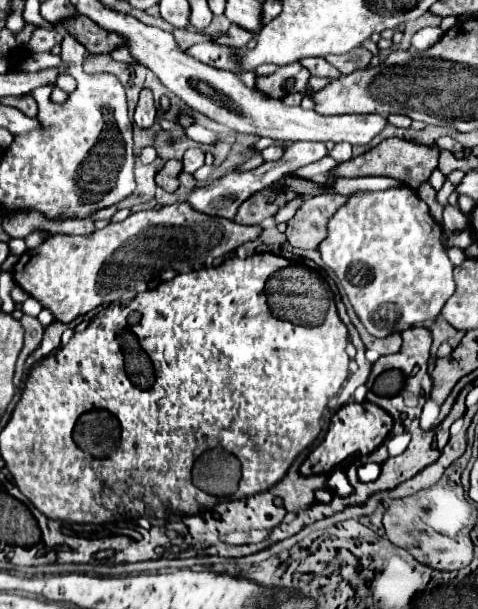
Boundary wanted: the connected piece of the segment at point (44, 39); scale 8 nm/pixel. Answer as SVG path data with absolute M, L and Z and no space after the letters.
M36 28L32 32L32 38L28 42L28 50L30 52L50 52L50 48L54 44L62 42L62 32L56 30L44 30L44 28Z

